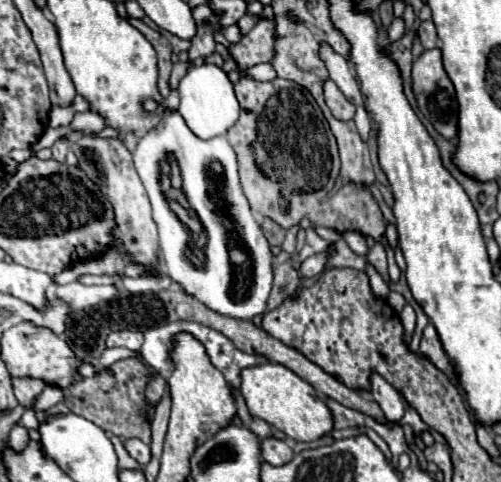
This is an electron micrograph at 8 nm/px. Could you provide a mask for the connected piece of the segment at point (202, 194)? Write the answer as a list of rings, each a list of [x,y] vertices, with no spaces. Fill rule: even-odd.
[[[169,112],[167,116],[163,116],[157,128],[147,132],[139,140],[137,150],[133,152],[133,164],[137,166],[137,174],[147,190],[153,208],[153,220],[159,228],[163,266],[169,278],[177,282],[185,294],[197,298],[201,304],[223,316],[253,320],[255,316],[263,314],[273,286],[275,258],[241,190],[237,174],[237,154],[229,144],[229,140],[225,136],[215,136],[213,140],[201,140],[189,130],[179,112]],[[163,158],[175,158],[179,162],[183,178],[183,194],[187,196],[189,206],[199,216],[207,234],[203,252],[189,250],[191,232],[175,218],[175,214],[169,210],[165,202],[165,196],[161,194],[159,162]],[[233,248],[243,252],[243,256],[233,258],[231,256]]]

